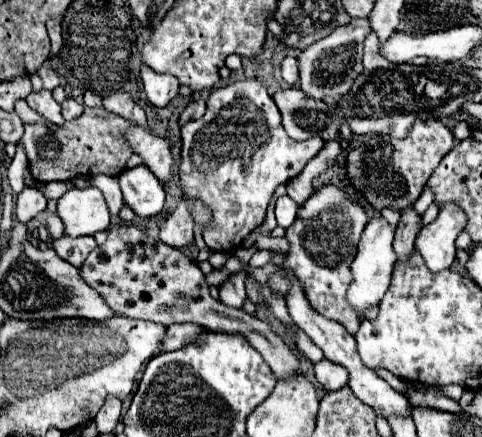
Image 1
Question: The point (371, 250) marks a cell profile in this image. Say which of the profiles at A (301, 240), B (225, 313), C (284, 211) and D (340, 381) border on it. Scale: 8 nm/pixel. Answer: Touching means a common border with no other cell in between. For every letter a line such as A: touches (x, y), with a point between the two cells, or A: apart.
A: touches (351, 275)
B: apart
C: apart
D: apart

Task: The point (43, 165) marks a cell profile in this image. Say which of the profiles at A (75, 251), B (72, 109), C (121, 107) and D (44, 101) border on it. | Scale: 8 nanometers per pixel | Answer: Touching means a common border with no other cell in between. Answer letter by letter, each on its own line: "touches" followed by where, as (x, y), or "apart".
A: apart
B: touches (77, 116)
C: touches (116, 114)
D: touches (42, 115)

